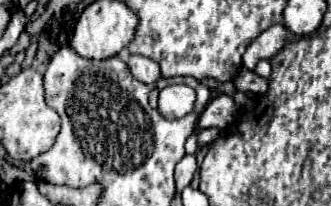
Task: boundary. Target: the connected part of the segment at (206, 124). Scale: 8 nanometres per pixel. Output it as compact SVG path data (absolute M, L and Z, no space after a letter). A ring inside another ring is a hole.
M220 94L216 96L206 110L202 112L198 120L199 128L220 128L226 130L236 122L236 106L234 106L234 98Z

